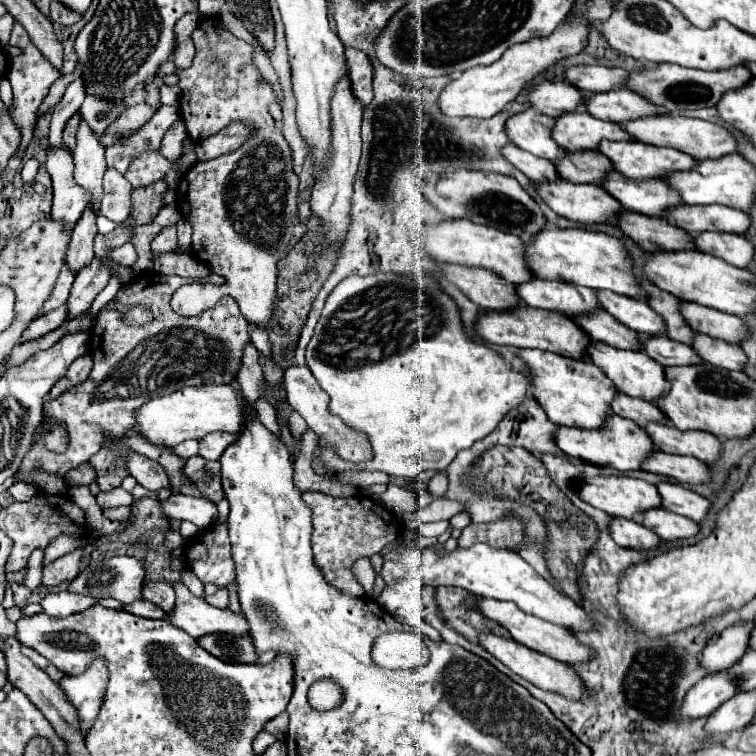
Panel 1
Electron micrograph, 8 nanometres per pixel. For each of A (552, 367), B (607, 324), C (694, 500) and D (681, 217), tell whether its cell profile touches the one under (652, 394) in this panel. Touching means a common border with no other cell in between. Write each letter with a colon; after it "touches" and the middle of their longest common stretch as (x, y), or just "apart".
A: touches (604, 373)
B: touches (615, 347)
C: apart
D: apart

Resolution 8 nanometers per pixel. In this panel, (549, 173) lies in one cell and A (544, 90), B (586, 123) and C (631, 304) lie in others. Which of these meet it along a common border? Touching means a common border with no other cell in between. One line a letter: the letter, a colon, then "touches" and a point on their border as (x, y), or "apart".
A: apart
B: apart
C: apart

